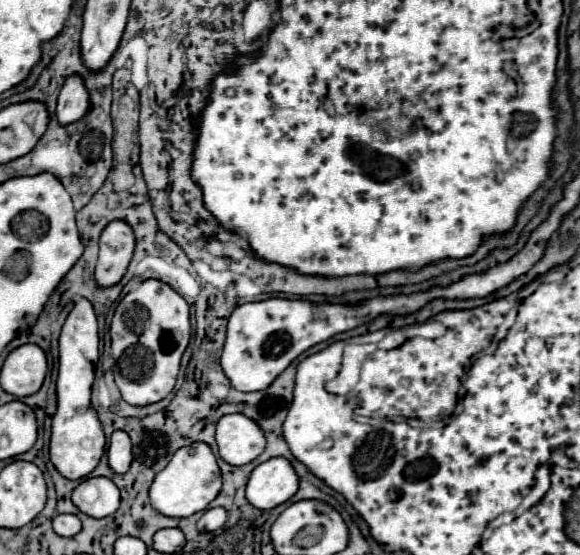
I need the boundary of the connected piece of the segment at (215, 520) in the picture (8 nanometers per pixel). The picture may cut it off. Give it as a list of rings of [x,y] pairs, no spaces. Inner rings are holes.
[[[215,507],[215,509],[207,509],[203,513],[203,517],[197,521],[199,531],[217,531],[219,527],[223,527],[227,521],[227,511],[223,507]]]

